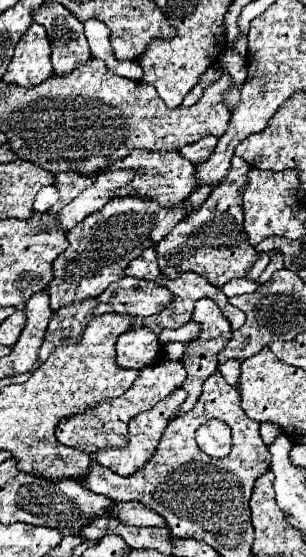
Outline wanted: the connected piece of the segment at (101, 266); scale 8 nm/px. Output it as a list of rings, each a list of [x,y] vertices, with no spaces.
[[[134,192],[110,200],[98,214],[84,218],[74,230],[66,232],[70,246],[58,256],[58,260],[54,260],[54,280],[48,286],[52,312],[58,312],[62,306],[100,296],[110,282],[124,276],[124,268],[130,260],[138,258],[142,250],[156,246],[180,220],[188,216],[188,210],[188,200],[162,206],[154,198]]]

